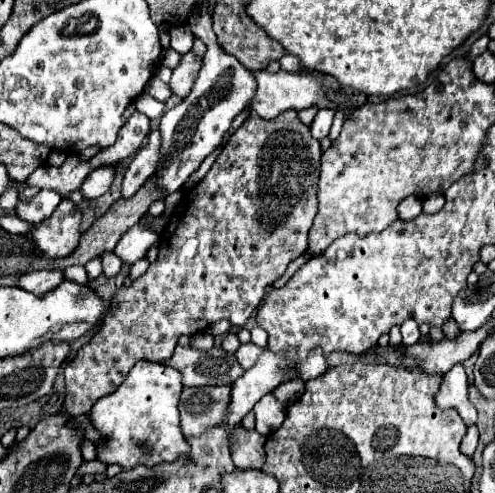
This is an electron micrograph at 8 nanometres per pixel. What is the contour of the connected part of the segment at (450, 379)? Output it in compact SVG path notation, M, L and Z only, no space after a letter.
M454 365L450 373L444 373L444 381L436 395L436 403L440 409L450 409L450 407L458 409L466 427L476 425L478 413L474 405L468 401L468 379L462 365Z

